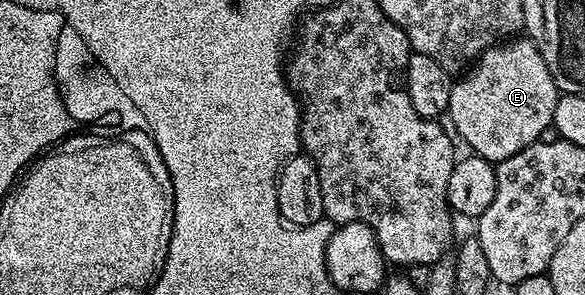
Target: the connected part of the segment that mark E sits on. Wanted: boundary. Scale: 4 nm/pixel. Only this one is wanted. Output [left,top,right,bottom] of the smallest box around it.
[446,38,561,162]

